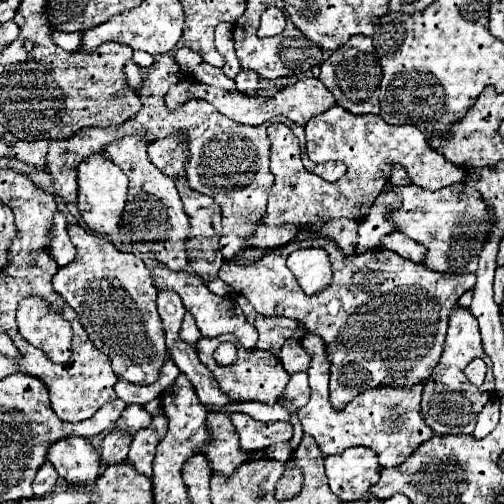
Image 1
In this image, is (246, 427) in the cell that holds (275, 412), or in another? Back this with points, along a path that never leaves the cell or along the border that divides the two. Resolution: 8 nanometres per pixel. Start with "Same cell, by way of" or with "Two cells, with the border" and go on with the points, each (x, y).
Two cells, with the border (232, 411), (234, 413), (240, 412), (243, 414), (248, 414), (251, 418), (254, 418), (255, 420), (264, 423), (276, 421), (290, 422)

